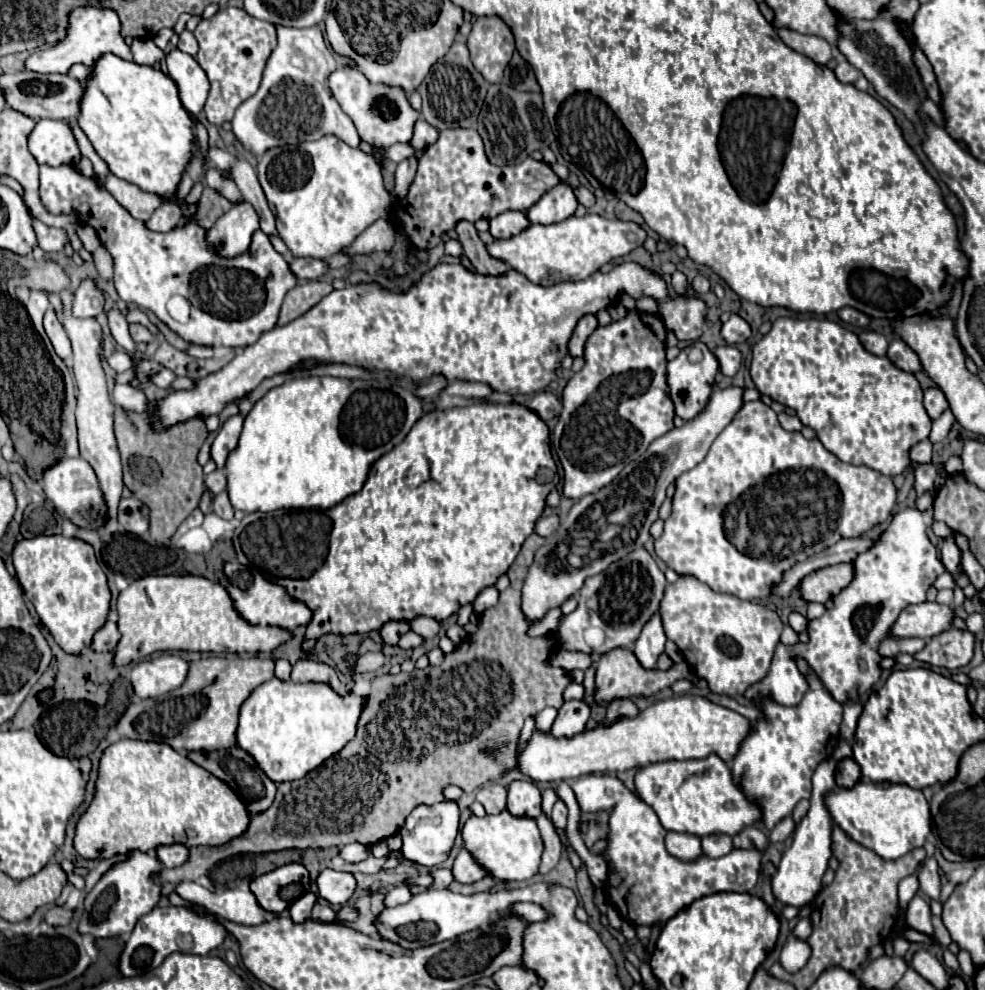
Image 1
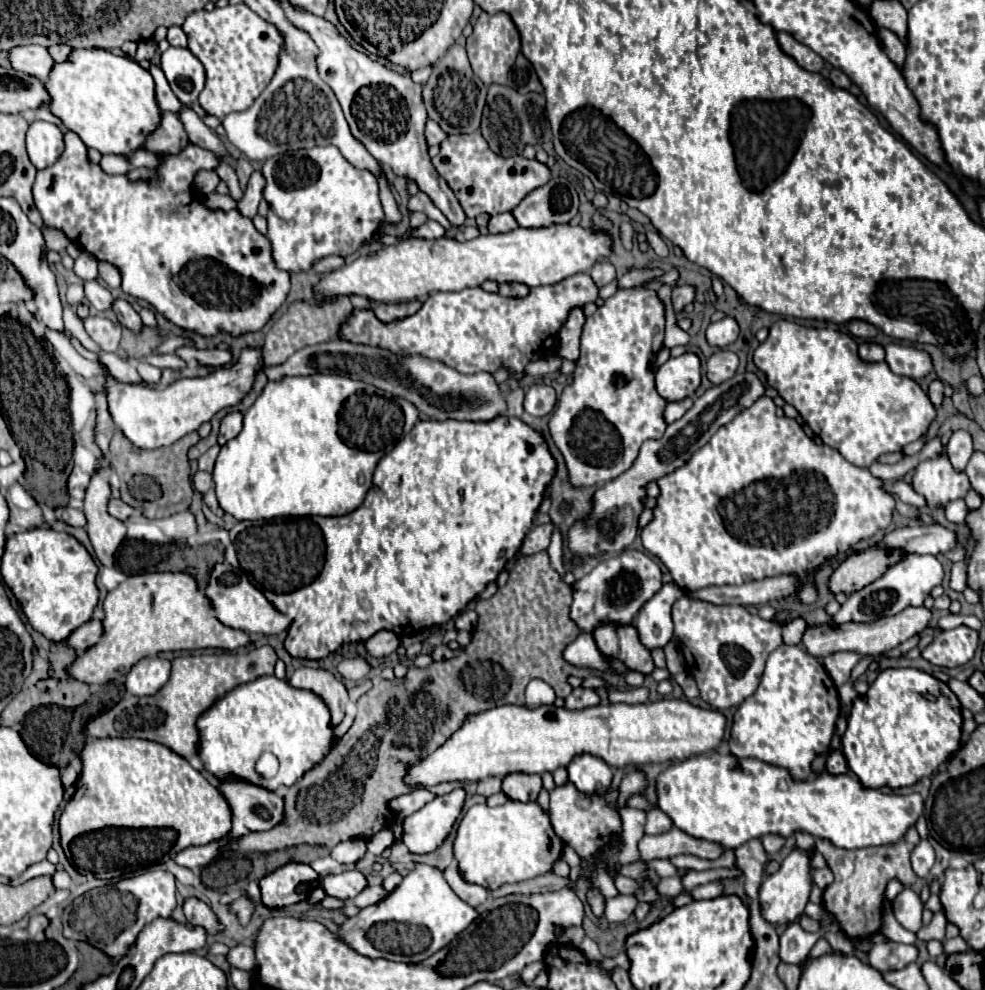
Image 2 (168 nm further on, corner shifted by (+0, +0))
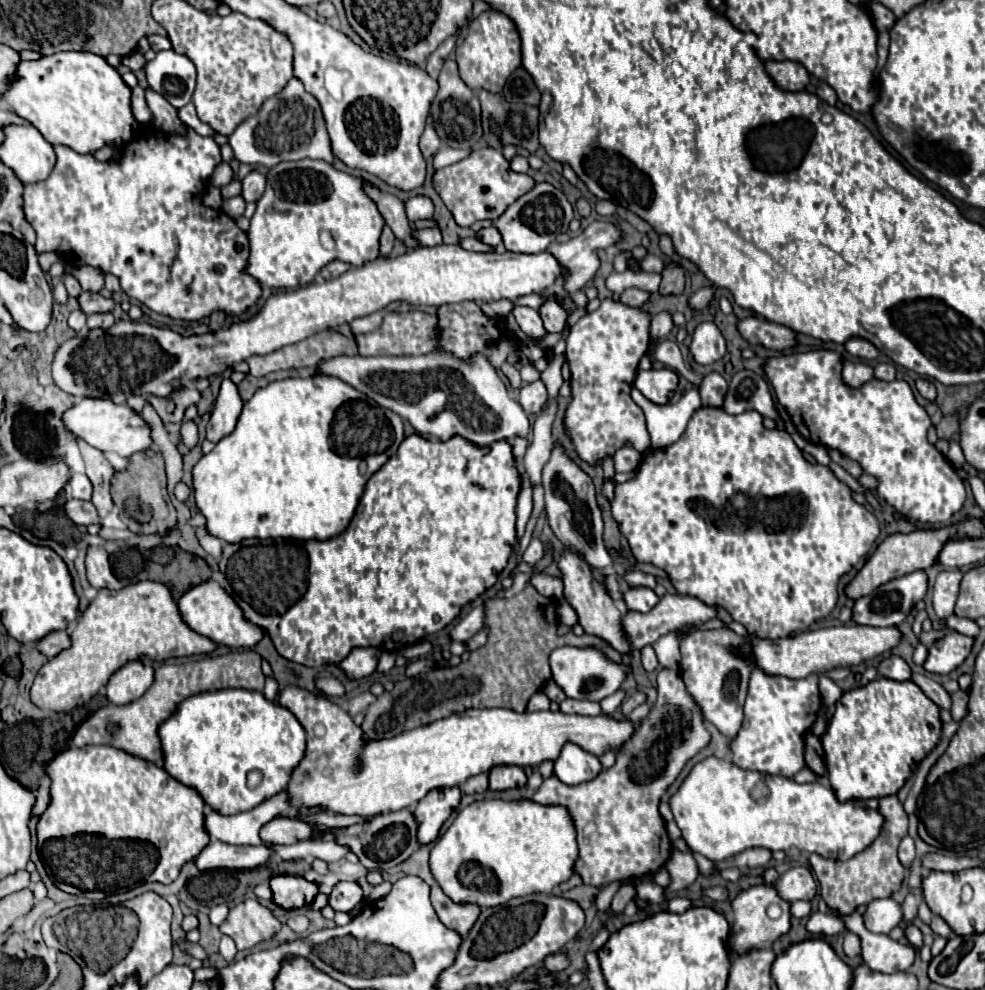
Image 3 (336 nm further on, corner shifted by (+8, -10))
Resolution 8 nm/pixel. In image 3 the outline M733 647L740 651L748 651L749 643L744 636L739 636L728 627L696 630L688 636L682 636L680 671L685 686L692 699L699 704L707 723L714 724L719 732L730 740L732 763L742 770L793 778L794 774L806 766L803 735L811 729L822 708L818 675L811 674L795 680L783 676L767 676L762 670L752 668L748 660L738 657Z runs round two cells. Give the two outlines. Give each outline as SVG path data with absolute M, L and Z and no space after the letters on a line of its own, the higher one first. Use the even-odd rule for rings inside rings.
M722 627L711 630L696 630L682 636L680 642L680 671L692 699L699 704L707 723L714 724L728 740L737 737L744 720L744 703L752 668L750 662L738 657L733 647L748 651L749 643L744 636Z
M758 668L751 671L744 720L739 733L730 741L732 763L742 770L793 778L805 767L803 735L811 729L822 708L818 675L791 680L783 676L767 676Z

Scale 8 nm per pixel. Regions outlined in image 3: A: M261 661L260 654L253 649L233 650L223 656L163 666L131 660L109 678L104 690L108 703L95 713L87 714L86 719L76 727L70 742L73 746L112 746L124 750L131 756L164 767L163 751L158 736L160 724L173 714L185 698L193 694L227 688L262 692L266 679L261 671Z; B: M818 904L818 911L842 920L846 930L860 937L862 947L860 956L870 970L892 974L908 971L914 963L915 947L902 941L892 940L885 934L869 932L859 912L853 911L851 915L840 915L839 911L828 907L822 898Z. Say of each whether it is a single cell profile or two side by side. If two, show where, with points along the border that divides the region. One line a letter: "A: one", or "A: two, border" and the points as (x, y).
A: two, border (155, 666), (152, 682), (136, 699), (124, 704), (108, 703)
B: one

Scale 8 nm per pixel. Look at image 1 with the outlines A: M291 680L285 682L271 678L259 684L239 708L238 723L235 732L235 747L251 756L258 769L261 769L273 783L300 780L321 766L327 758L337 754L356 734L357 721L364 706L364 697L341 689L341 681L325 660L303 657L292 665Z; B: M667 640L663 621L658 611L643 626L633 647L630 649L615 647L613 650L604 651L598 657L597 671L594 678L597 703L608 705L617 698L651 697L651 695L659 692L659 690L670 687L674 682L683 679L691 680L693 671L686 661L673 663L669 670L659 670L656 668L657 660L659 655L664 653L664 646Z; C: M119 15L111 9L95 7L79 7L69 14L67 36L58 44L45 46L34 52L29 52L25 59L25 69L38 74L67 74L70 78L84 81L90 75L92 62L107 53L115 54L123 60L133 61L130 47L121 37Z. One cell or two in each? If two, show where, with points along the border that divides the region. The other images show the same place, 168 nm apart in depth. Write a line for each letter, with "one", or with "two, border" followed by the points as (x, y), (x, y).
A: two, border (290, 680), (327, 683), (333, 689), (342, 693)
B: two, border (631, 648), (636, 658), (647, 669), (655, 667)
C: two, border (90, 66), (80, 62), (73, 63), (66, 71), (67, 73)

